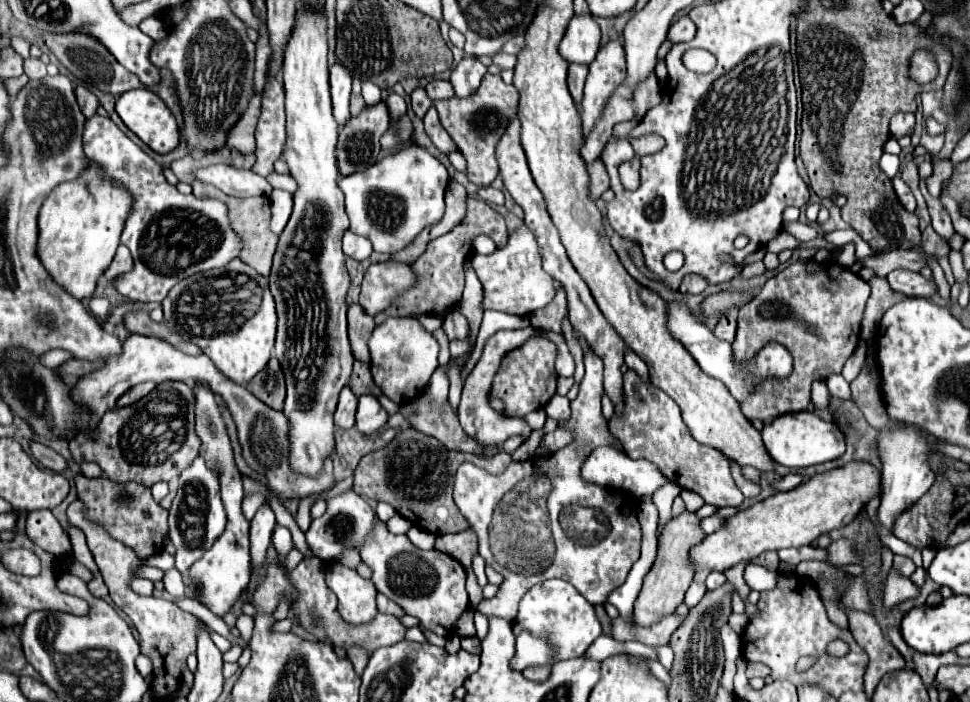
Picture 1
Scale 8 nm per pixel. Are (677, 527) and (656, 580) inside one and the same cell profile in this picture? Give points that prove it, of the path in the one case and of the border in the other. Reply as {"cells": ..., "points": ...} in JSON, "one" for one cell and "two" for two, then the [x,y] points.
{"cells":"one","points":[[674,556]]}

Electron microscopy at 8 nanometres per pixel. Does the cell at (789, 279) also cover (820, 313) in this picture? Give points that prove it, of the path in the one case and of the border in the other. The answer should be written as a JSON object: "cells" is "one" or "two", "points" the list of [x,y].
{"cells":"one","points":[[803,294],[807,307],[818,314]]}

